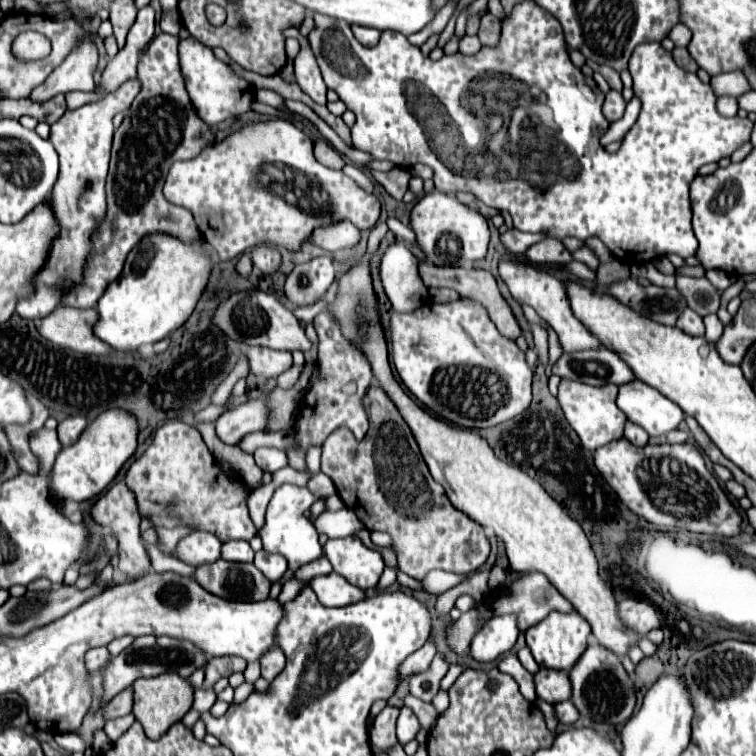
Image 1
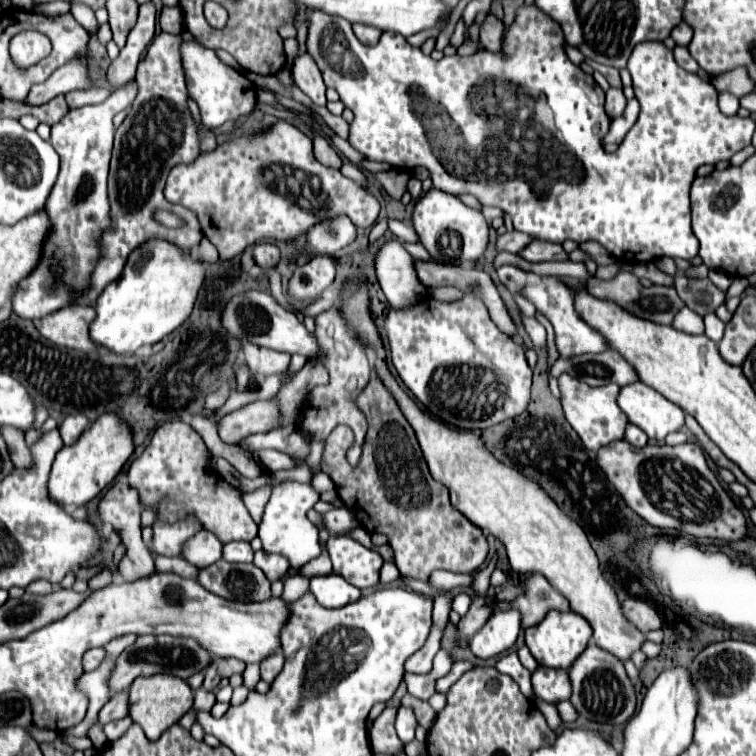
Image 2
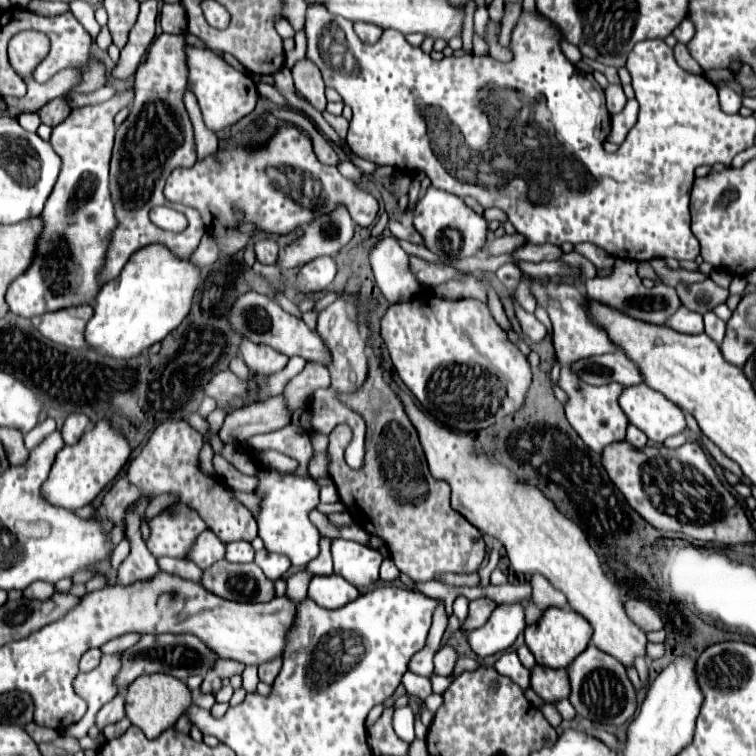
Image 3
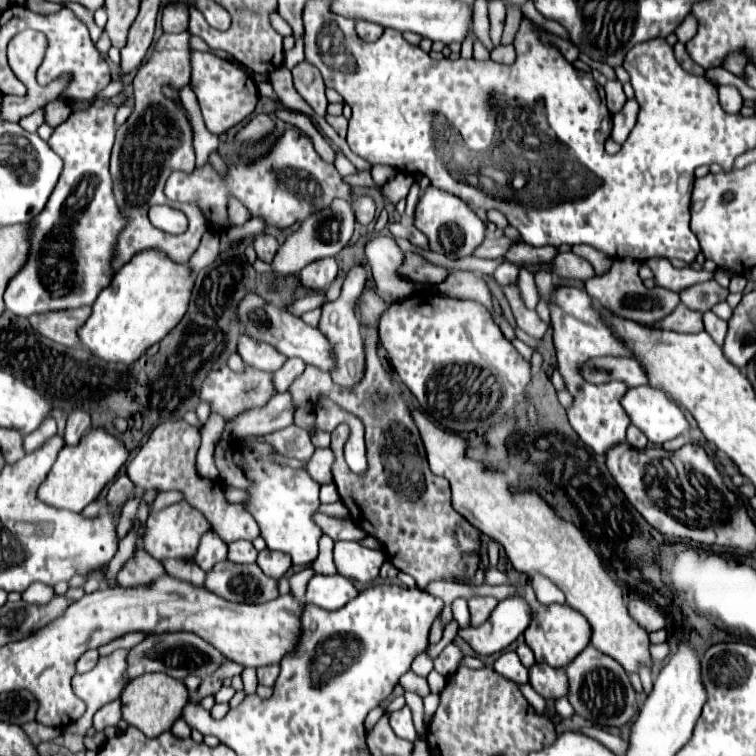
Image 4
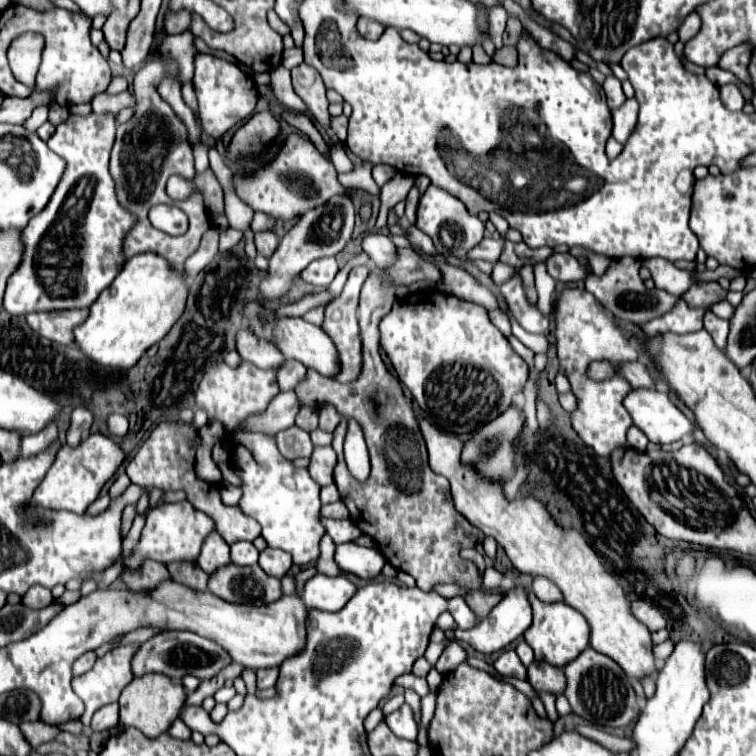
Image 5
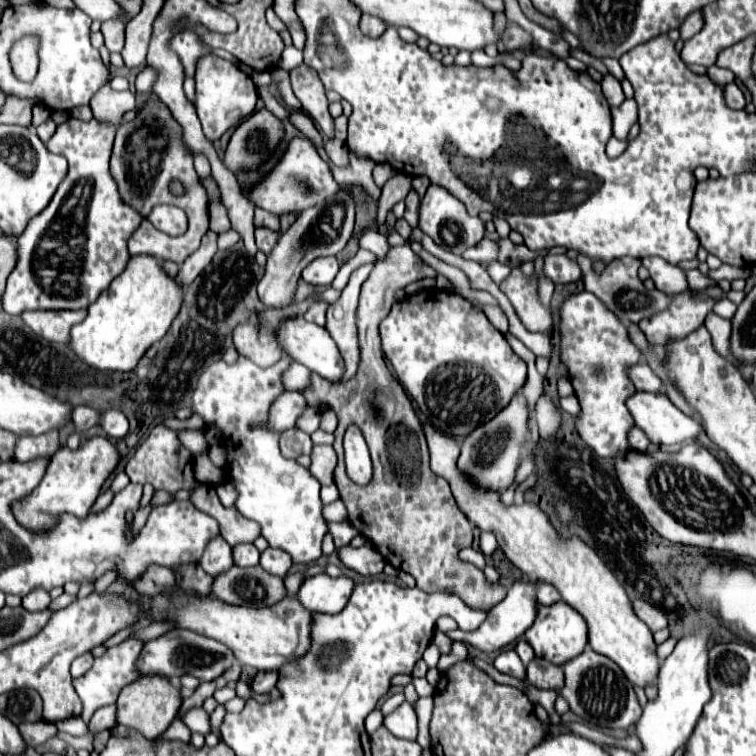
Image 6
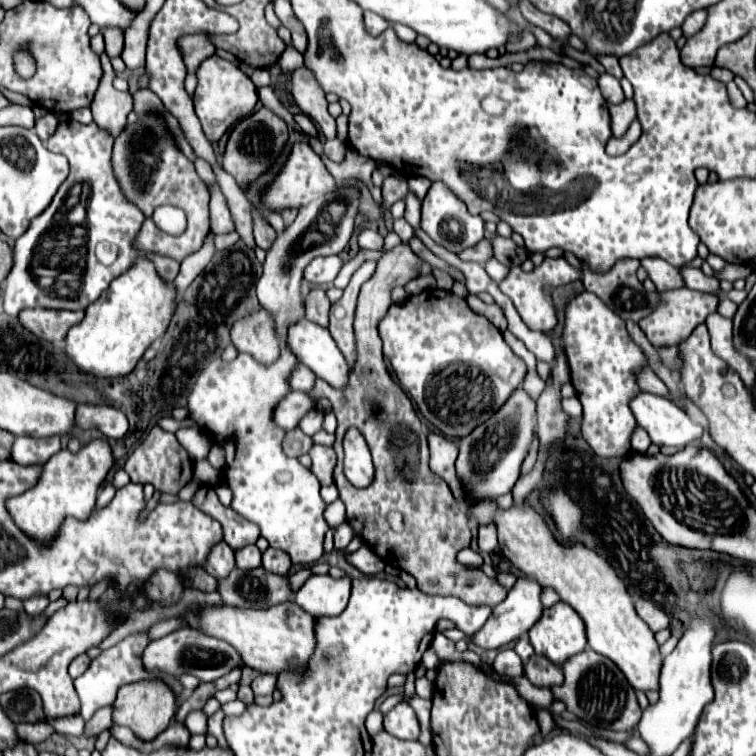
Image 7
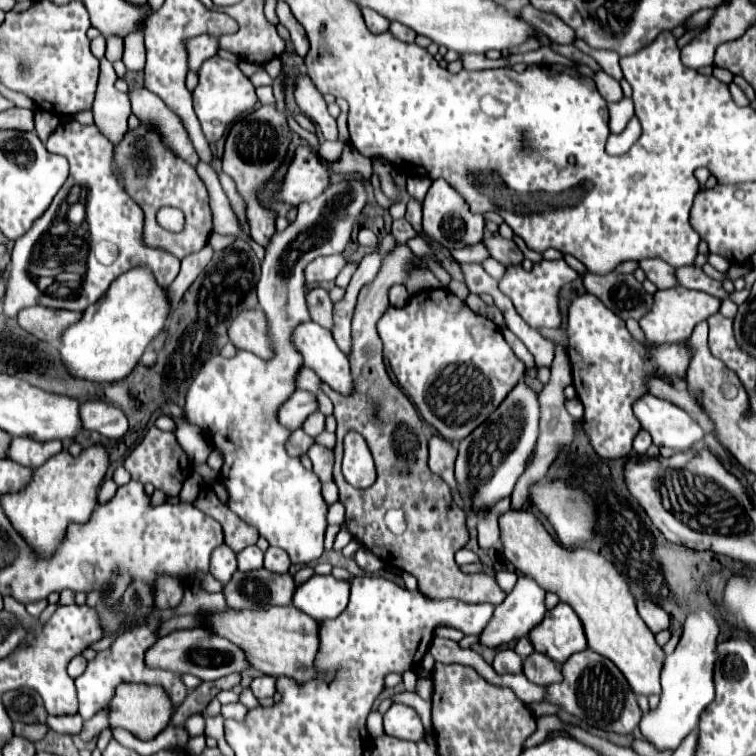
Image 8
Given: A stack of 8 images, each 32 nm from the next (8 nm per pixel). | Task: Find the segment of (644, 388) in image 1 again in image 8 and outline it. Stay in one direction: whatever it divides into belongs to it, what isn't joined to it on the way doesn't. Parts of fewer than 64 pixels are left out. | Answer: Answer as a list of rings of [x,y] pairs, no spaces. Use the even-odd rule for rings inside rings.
[[[652,394],[636,400],[634,414],[640,420],[642,428],[652,434],[656,446],[686,452],[704,438],[704,430],[694,418],[690,418],[690,414]]]

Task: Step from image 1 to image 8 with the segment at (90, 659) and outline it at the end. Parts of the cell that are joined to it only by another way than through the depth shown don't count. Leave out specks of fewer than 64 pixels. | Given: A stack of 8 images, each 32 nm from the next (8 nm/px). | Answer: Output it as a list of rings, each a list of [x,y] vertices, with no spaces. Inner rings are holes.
[[[76,656],[76,658],[70,660],[70,664],[68,664],[68,674],[70,674],[72,678],[78,678],[84,670],[86,670],[86,660],[84,660],[84,656]]]

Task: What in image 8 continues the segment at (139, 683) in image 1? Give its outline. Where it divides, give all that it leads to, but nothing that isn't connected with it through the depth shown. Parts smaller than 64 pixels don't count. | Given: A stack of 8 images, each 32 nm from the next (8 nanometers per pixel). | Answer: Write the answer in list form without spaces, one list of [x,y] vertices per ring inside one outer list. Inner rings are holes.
[[[120,684],[114,692],[114,698],[108,702],[110,728],[124,728],[140,740],[156,738],[170,724],[172,712],[174,706],[166,696],[166,692],[160,686],[148,686],[148,684]]]

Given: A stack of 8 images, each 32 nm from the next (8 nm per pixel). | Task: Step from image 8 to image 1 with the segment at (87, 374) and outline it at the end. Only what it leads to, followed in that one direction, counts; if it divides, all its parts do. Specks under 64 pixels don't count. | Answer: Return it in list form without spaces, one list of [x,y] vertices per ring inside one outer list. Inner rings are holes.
[[[150,234],[146,236],[126,258],[122,274],[108,284],[104,294],[98,300],[100,320],[94,324],[94,334],[106,342],[116,352],[136,352],[142,344],[154,344],[164,340],[170,332],[180,328],[192,314],[204,286],[208,282],[212,260],[200,250],[200,242],[196,244],[180,244],[180,240],[166,234]]]

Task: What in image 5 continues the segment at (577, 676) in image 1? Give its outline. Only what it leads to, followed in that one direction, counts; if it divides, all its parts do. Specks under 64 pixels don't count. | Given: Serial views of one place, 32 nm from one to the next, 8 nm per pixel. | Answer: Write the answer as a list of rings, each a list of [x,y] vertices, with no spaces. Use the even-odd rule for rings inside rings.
[[[592,646],[568,662],[564,666],[566,672],[566,690],[564,696],[568,698],[572,712],[588,720],[598,728],[626,728],[628,724],[636,722],[640,716],[640,706],[636,702],[636,694],[624,670],[608,656],[596,652]]]

